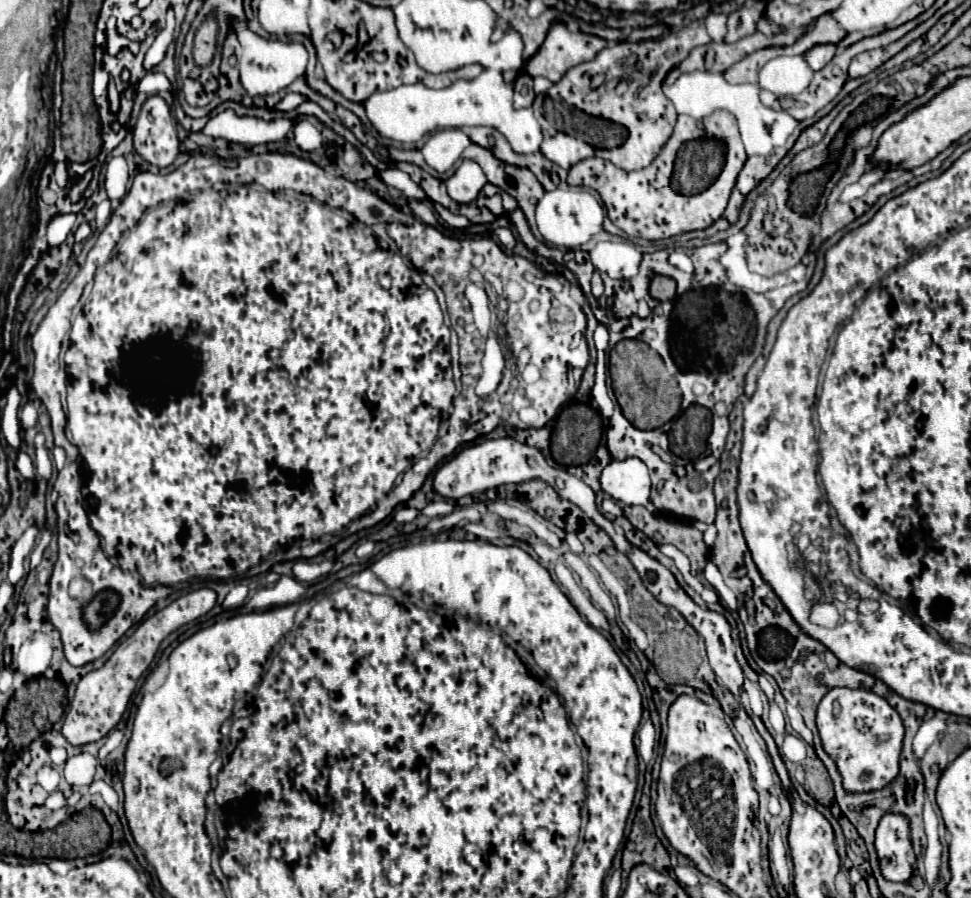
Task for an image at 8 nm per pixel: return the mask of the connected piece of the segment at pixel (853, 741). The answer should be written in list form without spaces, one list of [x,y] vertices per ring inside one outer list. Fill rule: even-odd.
[[[836,687],[822,697],[816,723],[824,751],[836,761],[846,791],[868,793],[884,789],[898,777],[904,725],[900,715],[880,695],[866,689]]]

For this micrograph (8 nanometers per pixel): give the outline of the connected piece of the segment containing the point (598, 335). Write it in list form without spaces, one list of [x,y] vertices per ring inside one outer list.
[[[598,325],[596,331],[594,331],[594,341],[596,341],[596,349],[600,351],[606,351],[608,349],[608,329],[606,325]]]

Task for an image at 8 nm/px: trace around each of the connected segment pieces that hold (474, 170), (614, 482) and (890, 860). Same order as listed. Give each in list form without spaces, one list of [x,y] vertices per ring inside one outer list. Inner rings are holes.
[[[464,159],[452,177],[446,179],[448,195],[458,203],[472,203],[486,185],[486,175],[476,161]]]
[[[630,457],[630,459],[622,459],[622,461],[612,459],[602,471],[600,485],[612,499],[616,499],[622,505],[646,505],[650,499],[650,485],[652,483],[650,483],[648,467],[644,465],[644,461],[640,461],[638,457]]]
[[[888,813],[880,819],[876,831],[876,851],[882,867],[882,875],[888,881],[908,881],[912,877],[910,863],[910,823],[900,813]]]

